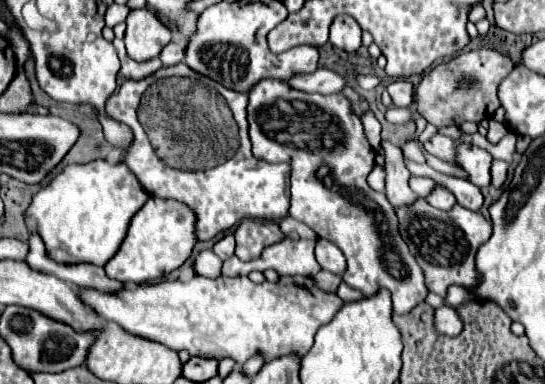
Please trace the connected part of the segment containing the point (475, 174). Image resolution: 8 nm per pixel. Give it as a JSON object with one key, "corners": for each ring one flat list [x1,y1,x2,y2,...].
{"corners":[[464,142,456,144,456,156,454,156,456,164,468,174,468,180,478,186,478,188,486,188,490,186,490,164,492,164,492,156,478,148,478,146,470,146]]}

